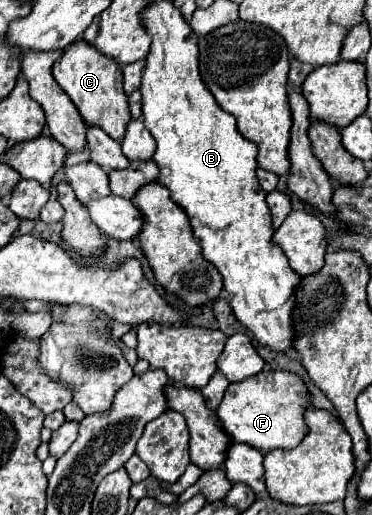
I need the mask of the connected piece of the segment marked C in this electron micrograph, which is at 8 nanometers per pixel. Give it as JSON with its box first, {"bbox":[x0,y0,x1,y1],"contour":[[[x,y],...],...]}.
{"bbox":[53,40,131,142],"contour":[[[83,40],[73,42],[73,46],[69,46],[63,52],[61,60],[53,64],[53,76],[57,84],[67,92],[67,96],[73,100],[85,124],[99,126],[115,142],[123,142],[131,114],[127,108],[127,96],[123,92],[123,74],[119,64],[113,62],[113,58],[105,58],[103,54],[97,54],[97,50],[93,50],[93,46],[85,44]]]}

